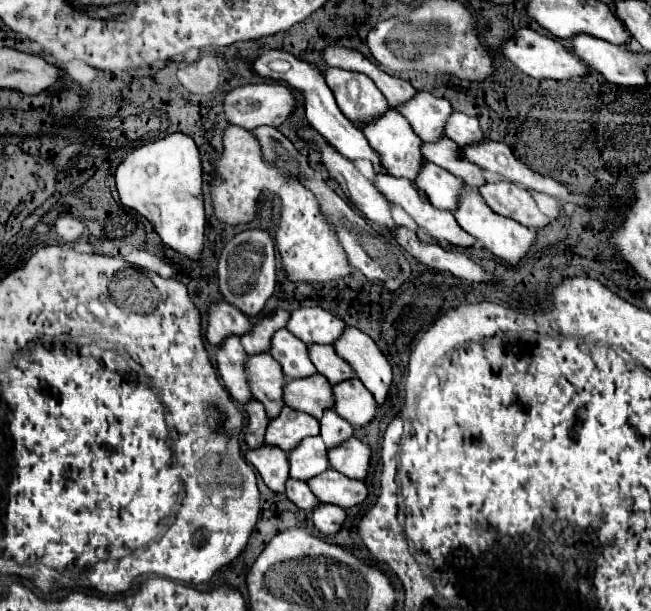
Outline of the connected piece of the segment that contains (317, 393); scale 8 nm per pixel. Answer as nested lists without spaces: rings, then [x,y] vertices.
[[[316,374],[312,378],[290,380],[284,388],[284,402],[290,408],[306,412],[320,420],[324,410],[334,408],[332,384],[322,374]]]

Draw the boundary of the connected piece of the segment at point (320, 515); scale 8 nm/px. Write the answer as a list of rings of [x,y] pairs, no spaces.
[[[320,504],[314,512],[312,512],[312,522],[314,526],[322,532],[322,534],[336,534],[344,520],[346,520],[346,510],[340,506],[332,506],[332,504]]]

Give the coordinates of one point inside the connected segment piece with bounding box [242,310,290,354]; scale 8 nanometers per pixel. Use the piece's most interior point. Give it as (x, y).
(258, 341)

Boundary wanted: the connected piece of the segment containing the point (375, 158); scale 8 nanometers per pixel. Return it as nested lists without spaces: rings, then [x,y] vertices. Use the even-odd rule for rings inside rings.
[[[270,50],[270,52],[266,52],[264,56],[260,56],[260,58],[256,60],[254,72],[258,72],[260,76],[266,76],[266,78],[284,80],[284,82],[288,82],[294,90],[298,90],[298,92],[302,94],[302,98],[304,98],[304,106],[306,106],[306,112],[308,112],[308,118],[306,118],[308,124],[310,124],[332,148],[336,148],[344,158],[348,158],[348,160],[352,160],[352,162],[354,162],[354,160],[370,160],[376,174],[388,174],[388,170],[386,170],[386,168],[382,166],[382,162],[380,162],[380,156],[378,156],[376,150],[372,150],[372,146],[368,144],[364,132],[362,132],[360,128],[356,128],[356,126],[340,112],[340,108],[338,108],[338,104],[336,104],[332,92],[328,90],[328,86],[326,86],[326,82],[324,82],[324,76],[320,76],[320,72],[318,72],[314,66],[310,66],[310,64],[306,64],[306,62],[302,62],[302,60],[298,60],[298,58],[294,58],[294,56],[288,54],[288,52]],[[272,60],[286,60],[286,62],[290,62],[290,70],[286,70],[286,72],[276,72],[276,70],[272,70],[272,68],[270,68],[270,62],[272,62]]]

